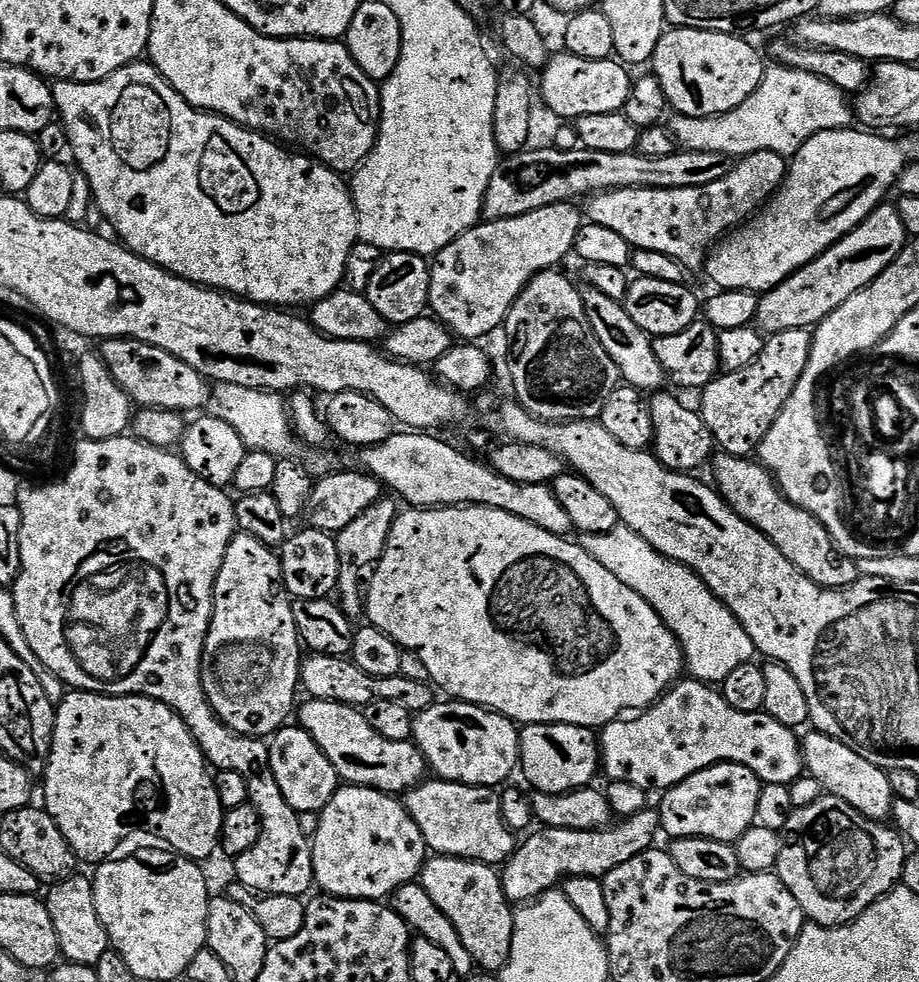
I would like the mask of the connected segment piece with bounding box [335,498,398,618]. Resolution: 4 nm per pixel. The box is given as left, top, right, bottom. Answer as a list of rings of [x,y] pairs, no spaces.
[[[381,498],[378,502],[374,502],[374,506],[362,510],[362,514],[358,514],[358,518],[354,518],[354,522],[350,522],[350,526],[335,533],[338,546],[338,566],[340,567],[336,583],[338,603],[349,618],[365,615],[368,582],[372,578],[376,563],[379,562],[386,550],[388,535],[394,526],[397,515],[398,507],[396,508],[395,502],[388,498]]]

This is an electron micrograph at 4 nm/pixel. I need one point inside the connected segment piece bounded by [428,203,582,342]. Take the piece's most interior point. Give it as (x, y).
(475, 281)

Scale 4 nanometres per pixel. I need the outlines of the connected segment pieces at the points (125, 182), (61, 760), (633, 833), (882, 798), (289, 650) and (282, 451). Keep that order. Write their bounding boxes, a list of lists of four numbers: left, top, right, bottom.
[[51,62,360,306],[42,691,226,866],[500,810,662,906],[802,730,894,822],[204,532,302,737],[206,384,298,458]]

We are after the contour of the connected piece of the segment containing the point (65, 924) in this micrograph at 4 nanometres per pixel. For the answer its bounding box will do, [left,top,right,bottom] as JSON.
[46,874,110,965]

